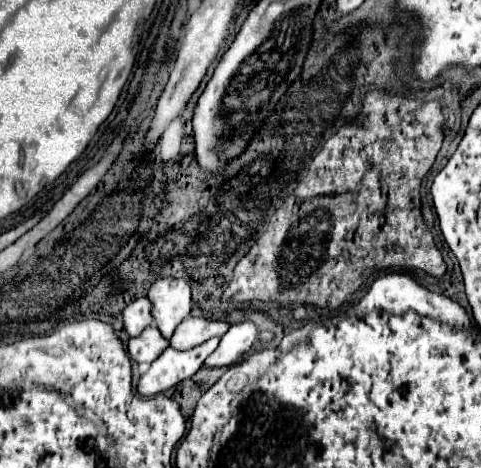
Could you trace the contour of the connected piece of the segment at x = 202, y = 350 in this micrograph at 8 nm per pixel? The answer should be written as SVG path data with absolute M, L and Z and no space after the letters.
M215 337L189 351L177 351L177 349L167 347L151 363L149 371L139 377L137 391L143 397L153 397L153 395L159 395L159 393L175 387L177 383L193 377L201 369L203 361L217 349L217 343L219 343L219 339Z

